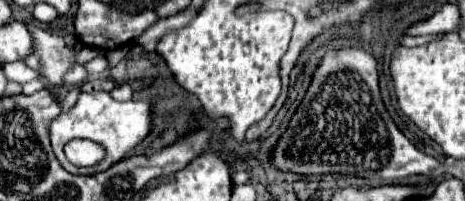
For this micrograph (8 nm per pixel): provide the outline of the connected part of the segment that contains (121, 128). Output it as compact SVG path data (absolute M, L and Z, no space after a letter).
M80 92L76 104L68 112L62 112L58 118L54 118L50 124L52 150L58 162L66 168L66 156L62 148L68 140L86 138L106 148L106 158L102 162L104 168L118 164L120 160L128 158L136 150L136 146L142 144L144 138L152 132L152 106L154 104L150 100L118 102L108 92Z

